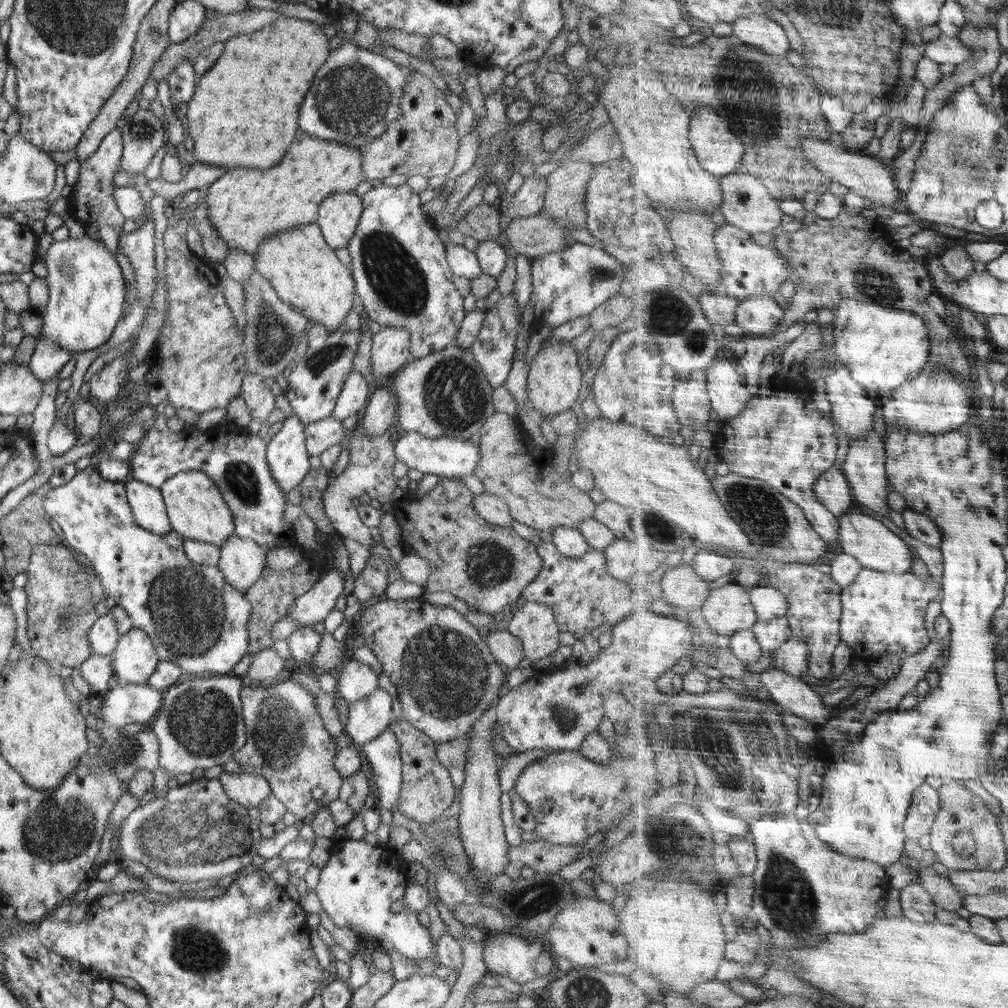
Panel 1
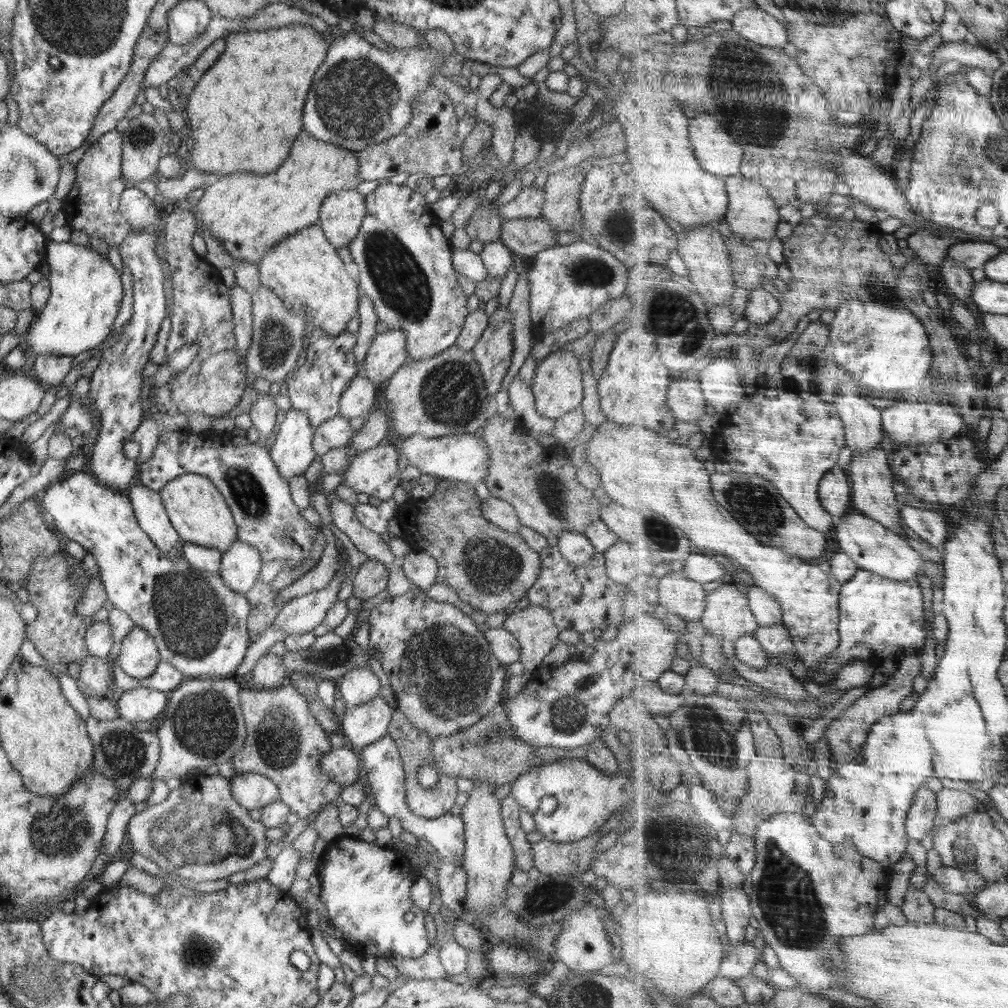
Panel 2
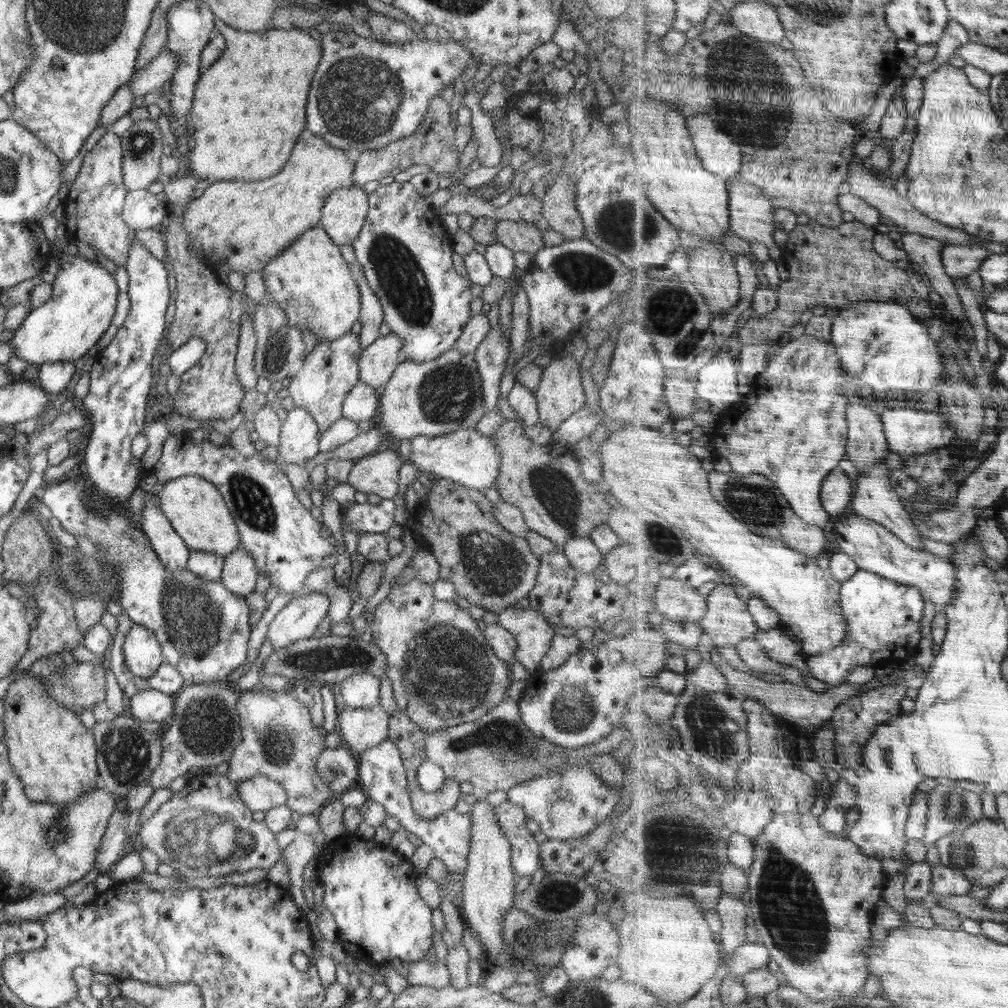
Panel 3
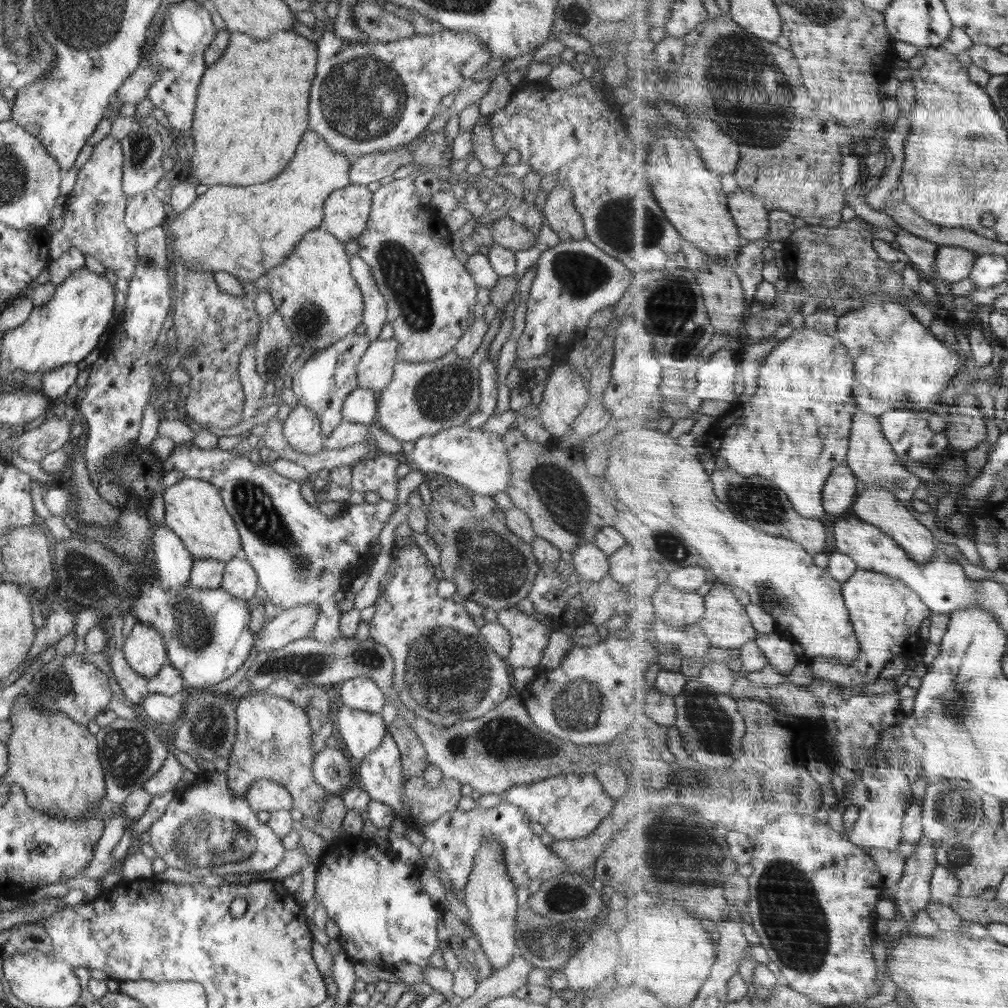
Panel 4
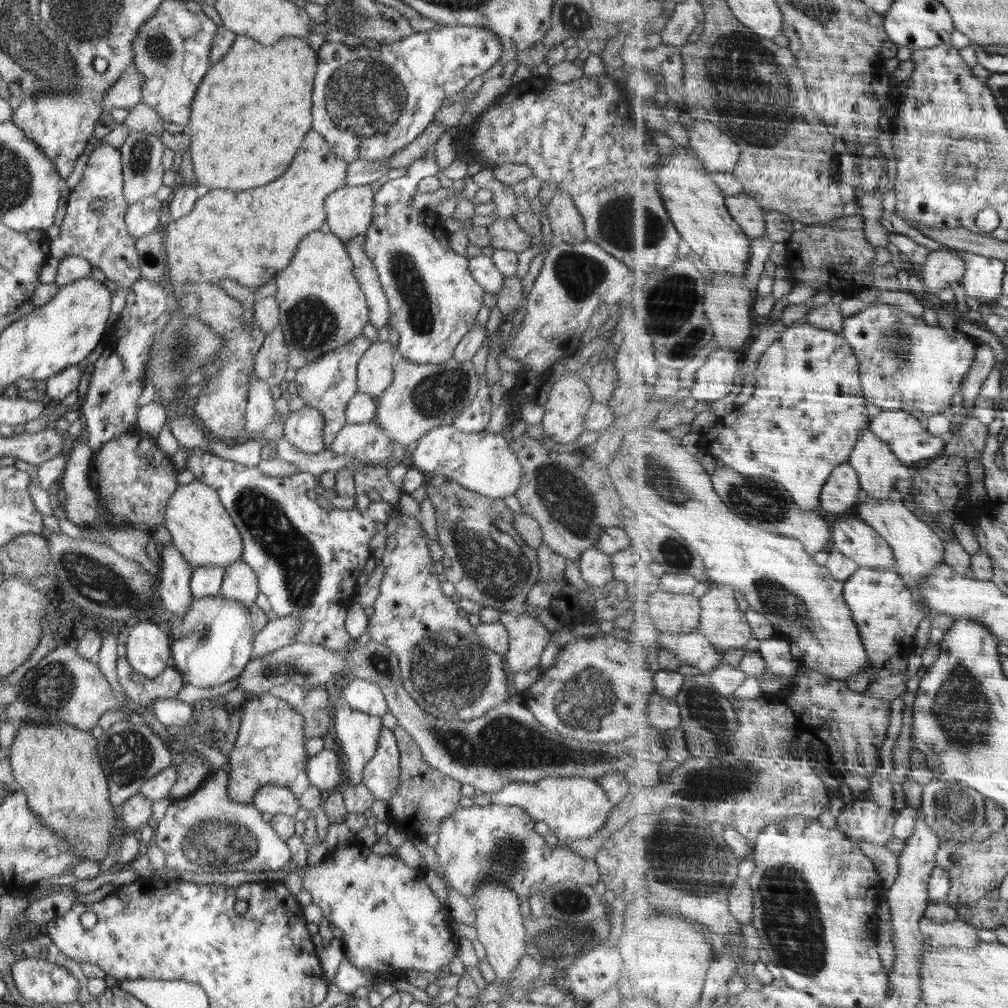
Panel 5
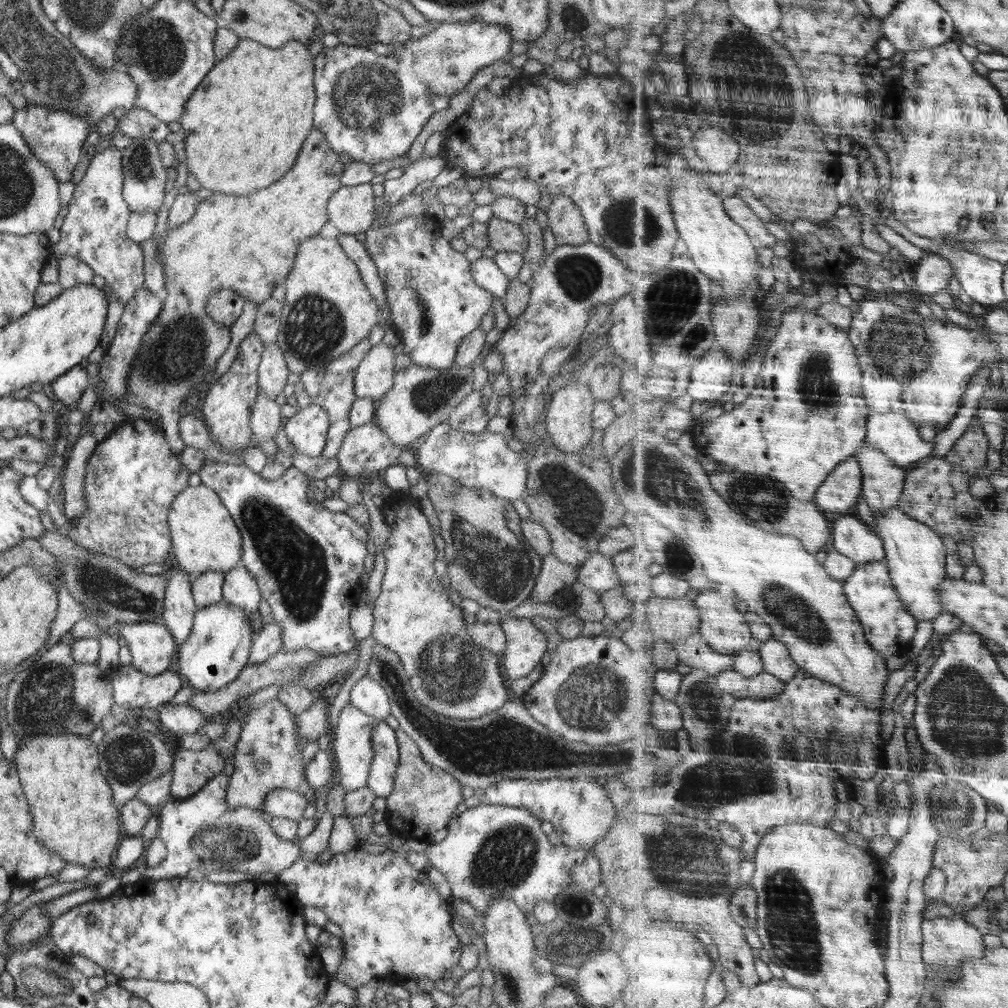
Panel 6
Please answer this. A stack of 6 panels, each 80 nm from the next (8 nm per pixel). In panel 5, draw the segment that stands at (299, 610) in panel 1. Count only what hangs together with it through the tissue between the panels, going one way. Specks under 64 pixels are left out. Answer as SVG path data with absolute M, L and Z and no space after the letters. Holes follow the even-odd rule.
M294 616L277 617L268 621L264 628L255 634L253 656L260 658L288 644L292 644L299 631L299 620Z

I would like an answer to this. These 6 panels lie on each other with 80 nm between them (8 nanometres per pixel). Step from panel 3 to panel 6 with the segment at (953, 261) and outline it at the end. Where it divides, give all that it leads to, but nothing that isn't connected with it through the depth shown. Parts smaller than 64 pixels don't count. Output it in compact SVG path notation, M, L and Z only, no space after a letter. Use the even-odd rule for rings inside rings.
M928 253L919 263L919 267L915 271L915 287L914 292L921 298L930 298L938 292L942 292L944 288L950 286L950 280L957 276L956 267L951 260L944 255L936 253Z

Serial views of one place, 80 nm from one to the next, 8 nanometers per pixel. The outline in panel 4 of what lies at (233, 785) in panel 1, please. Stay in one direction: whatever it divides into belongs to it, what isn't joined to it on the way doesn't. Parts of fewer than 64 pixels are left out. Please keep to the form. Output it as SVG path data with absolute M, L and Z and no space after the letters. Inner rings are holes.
M258 779L252 782L251 787L246 791L245 799L248 801L250 808L256 813L260 812L260 810L271 813L293 808L293 800L288 790L286 790L281 784L266 779Z

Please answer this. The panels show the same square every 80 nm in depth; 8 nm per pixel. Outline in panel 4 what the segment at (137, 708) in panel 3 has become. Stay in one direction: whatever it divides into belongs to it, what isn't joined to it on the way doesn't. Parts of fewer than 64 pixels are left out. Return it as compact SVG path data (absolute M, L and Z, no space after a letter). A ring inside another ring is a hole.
M149 694L139 704L148 718L157 723L165 723L172 727L177 718L184 714L183 700L179 696L166 696L161 694Z

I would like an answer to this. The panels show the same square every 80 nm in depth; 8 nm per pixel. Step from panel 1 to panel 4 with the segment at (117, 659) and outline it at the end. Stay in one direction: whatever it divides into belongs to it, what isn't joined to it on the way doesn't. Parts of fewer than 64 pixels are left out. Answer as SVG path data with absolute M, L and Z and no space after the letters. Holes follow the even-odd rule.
M129 622L122 649L130 668L148 678L169 664L162 637L151 625Z

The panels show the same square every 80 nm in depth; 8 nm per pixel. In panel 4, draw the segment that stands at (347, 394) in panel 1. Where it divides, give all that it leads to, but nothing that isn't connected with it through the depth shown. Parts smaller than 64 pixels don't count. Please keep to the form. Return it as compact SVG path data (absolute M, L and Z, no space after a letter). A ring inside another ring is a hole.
M356 387L343 404L343 420L366 426L377 420L378 395L372 389Z

